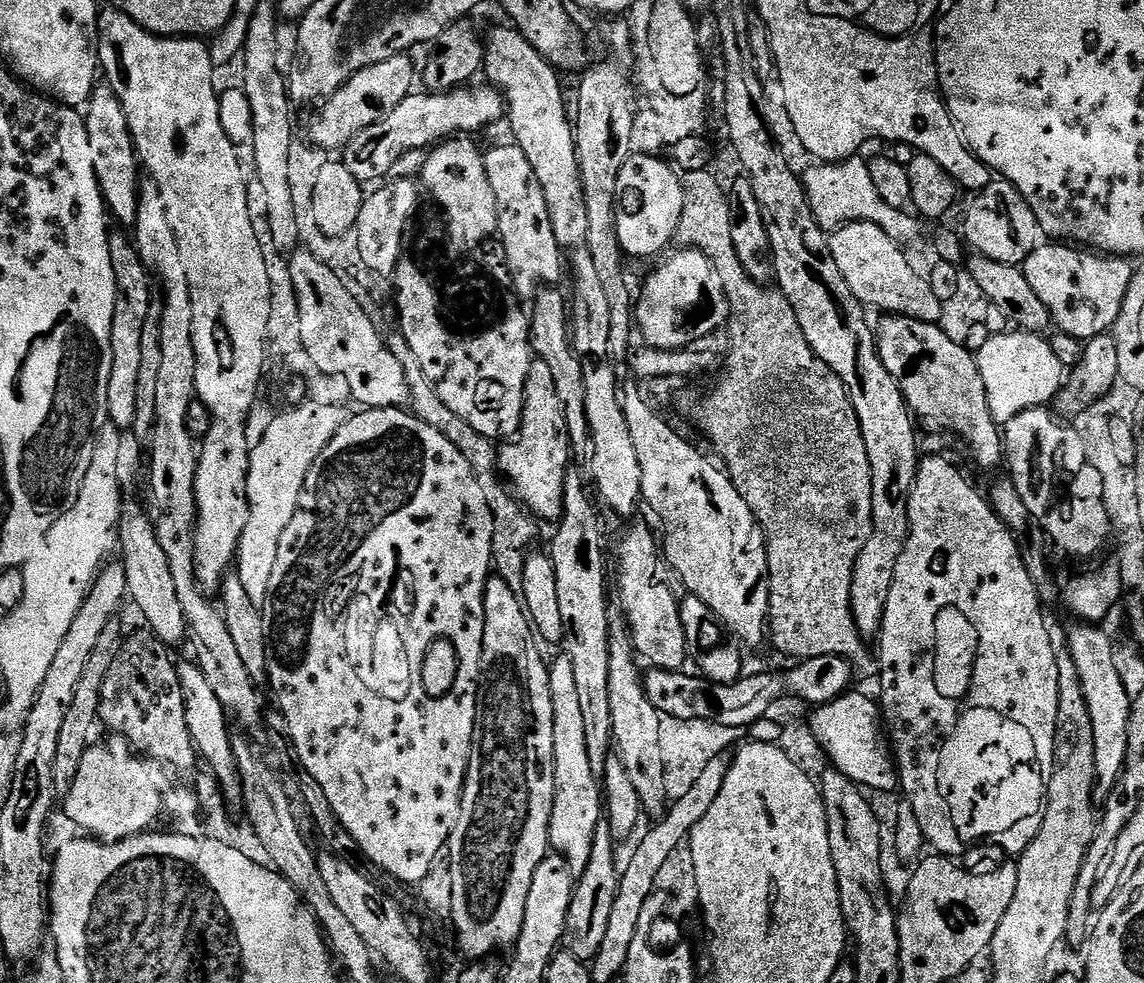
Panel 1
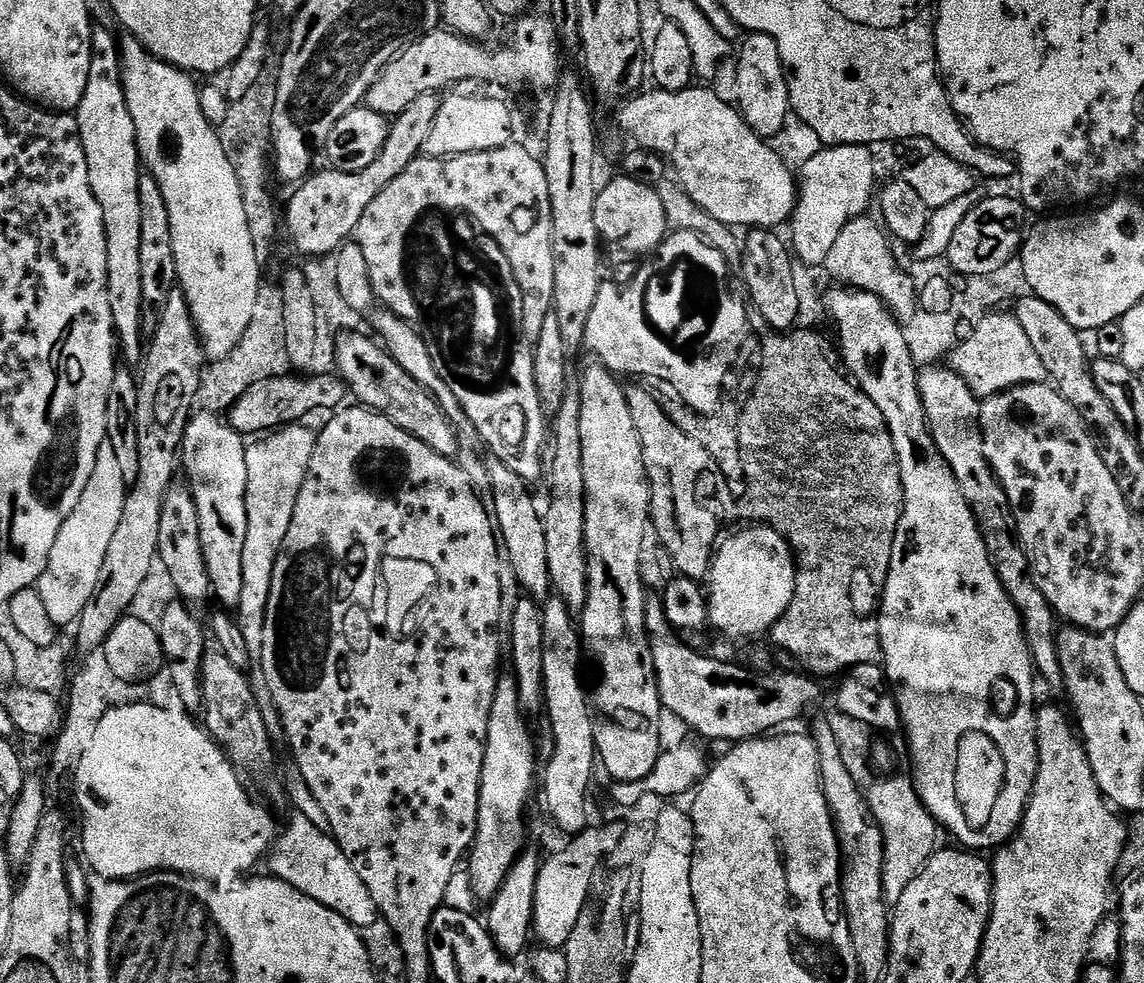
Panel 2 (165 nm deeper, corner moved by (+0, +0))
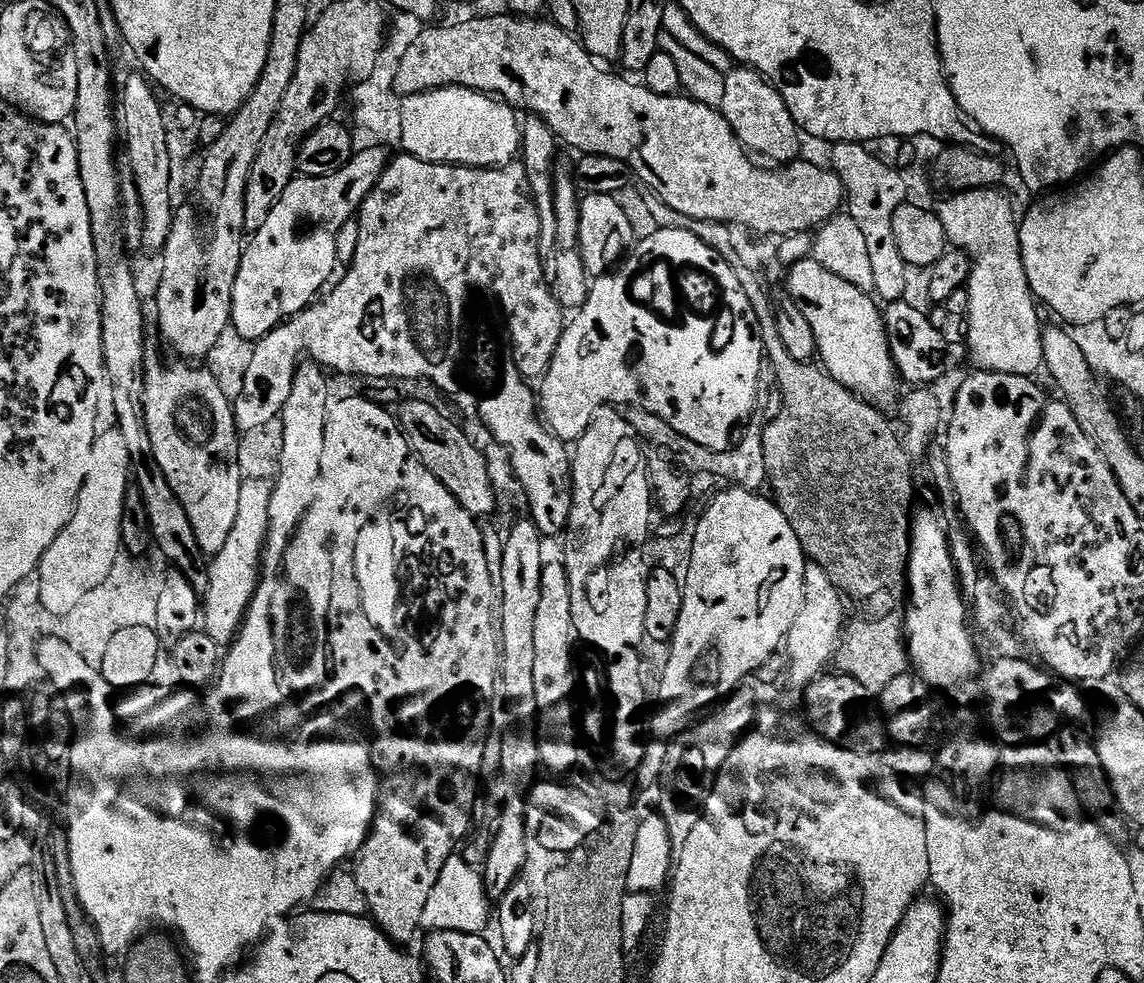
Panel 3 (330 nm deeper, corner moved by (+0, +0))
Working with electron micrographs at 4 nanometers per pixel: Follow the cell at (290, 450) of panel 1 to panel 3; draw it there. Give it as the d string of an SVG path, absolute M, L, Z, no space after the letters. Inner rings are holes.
M245 479L238 494L238 518L226 546L211 557L208 565L208 585L202 594L202 630L222 650L235 640L244 625L244 616L248 613L250 602L260 585L264 543L268 537L270 522L270 500L273 481L271 479Z

